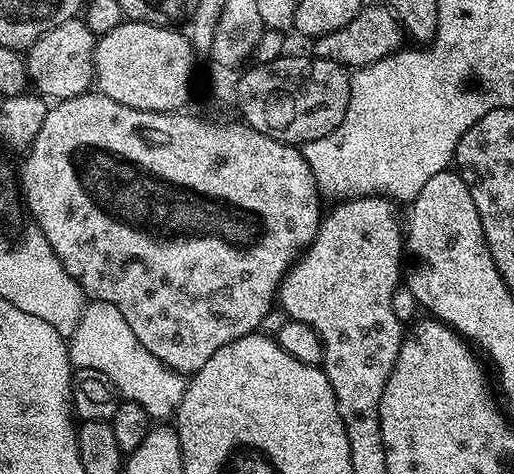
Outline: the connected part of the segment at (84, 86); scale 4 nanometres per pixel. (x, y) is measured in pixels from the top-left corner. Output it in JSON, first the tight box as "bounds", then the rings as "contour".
{"bounds":[25,17,96,101],"contour":[[[79,17],[57,25],[57,29],[49,29],[49,33],[42,35],[25,52],[30,86],[51,101],[87,94],[95,81],[96,38]]]}

